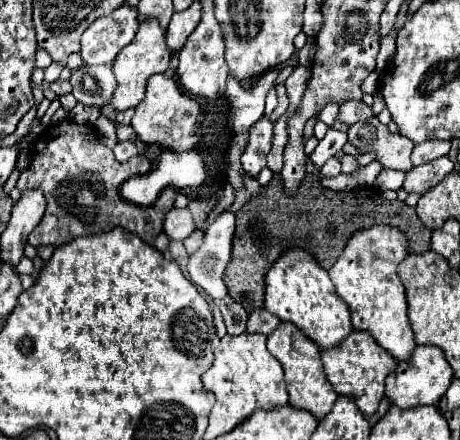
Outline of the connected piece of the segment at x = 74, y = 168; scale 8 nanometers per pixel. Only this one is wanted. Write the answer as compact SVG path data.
M73 120L51 124L35 142L29 156L31 162L27 170L21 172L17 188L21 192L39 188L47 198L47 210L39 226L29 234L29 244L33 248L45 244L61 246L77 236L99 234L111 230L113 226L121 226L131 234L143 238L143 242L153 244L155 236L163 230L163 212L167 214L173 208L173 200L177 194L173 188L163 190L157 202L153 202L151 206L127 202L121 196L121 184L133 176L147 174L151 170L149 160L145 156L135 156L127 162L117 162L113 152L99 142L99 136L91 126L81 126Z

